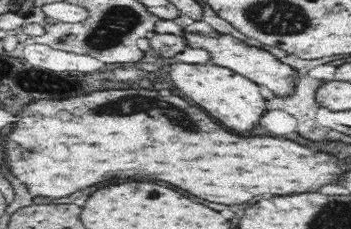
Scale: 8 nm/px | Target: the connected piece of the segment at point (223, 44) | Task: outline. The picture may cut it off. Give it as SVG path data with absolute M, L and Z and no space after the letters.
M183 31L181 34L183 34L187 45L196 49L206 49L209 52L212 64L226 66L230 70L236 71L236 74L244 75L257 85L266 86L266 88L272 90L275 96L290 96L294 92L298 71L278 60L267 50L250 46L229 34L219 34L217 31L216 35L204 35L199 34L199 32L186 31Z

